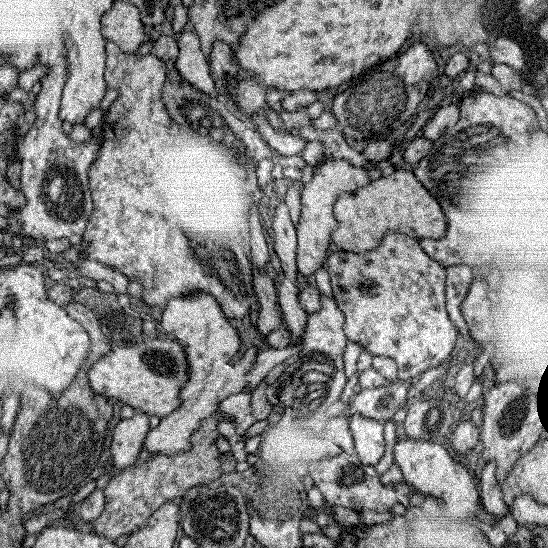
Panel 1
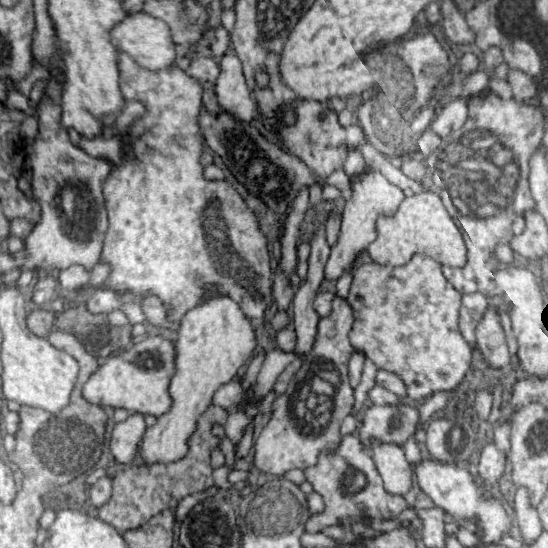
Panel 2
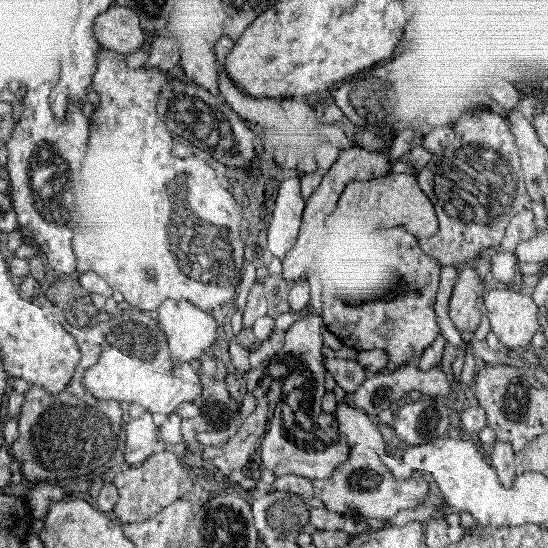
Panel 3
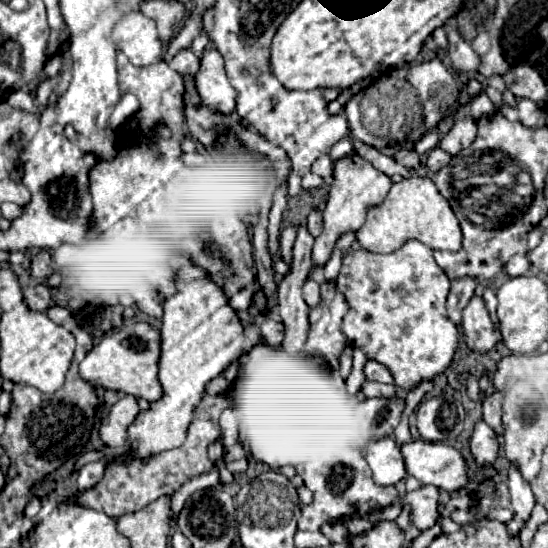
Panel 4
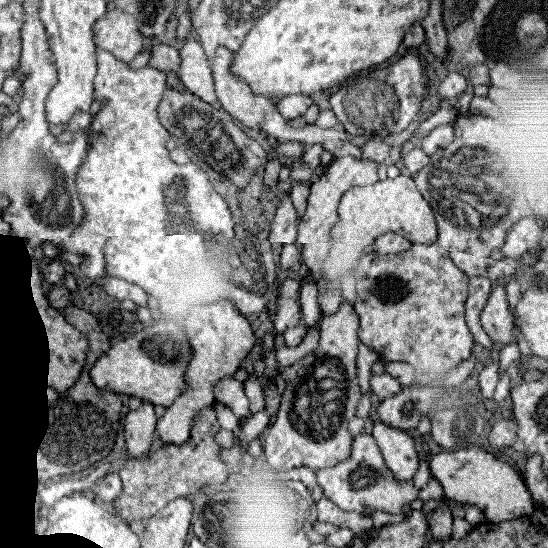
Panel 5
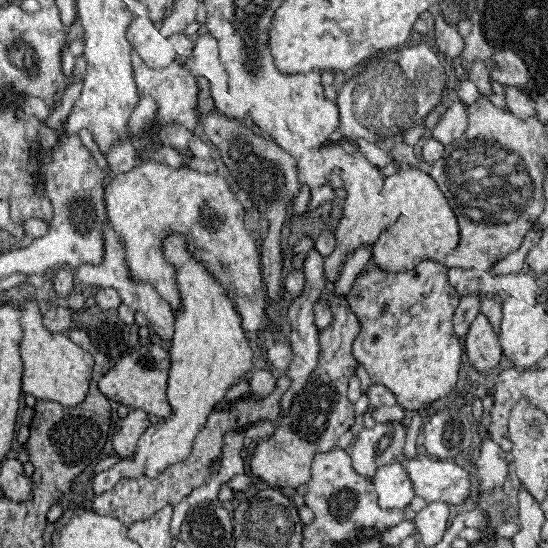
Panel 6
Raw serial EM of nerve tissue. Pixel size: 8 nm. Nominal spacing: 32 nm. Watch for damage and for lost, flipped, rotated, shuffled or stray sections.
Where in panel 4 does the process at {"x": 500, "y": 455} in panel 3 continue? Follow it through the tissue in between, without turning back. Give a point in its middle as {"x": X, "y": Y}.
{"x": 521, "y": 496}

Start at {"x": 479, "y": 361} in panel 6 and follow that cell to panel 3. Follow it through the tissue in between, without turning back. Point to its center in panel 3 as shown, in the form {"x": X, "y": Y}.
{"x": 464, "y": 312}

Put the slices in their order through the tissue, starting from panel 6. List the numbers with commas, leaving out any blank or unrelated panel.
6, 4, 2, 1, 5, 3

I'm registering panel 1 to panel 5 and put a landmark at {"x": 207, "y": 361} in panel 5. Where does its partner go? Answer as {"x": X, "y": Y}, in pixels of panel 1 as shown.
{"x": 211, "y": 381}

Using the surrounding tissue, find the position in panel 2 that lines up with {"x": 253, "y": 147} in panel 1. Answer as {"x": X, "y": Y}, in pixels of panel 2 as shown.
{"x": 291, "y": 172}

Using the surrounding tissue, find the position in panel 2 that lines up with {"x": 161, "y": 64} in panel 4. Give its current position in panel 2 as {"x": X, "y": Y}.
{"x": 176, "y": 70}

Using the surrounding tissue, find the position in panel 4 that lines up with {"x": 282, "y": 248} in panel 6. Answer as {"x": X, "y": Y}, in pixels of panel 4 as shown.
{"x": 272, "y": 232}

